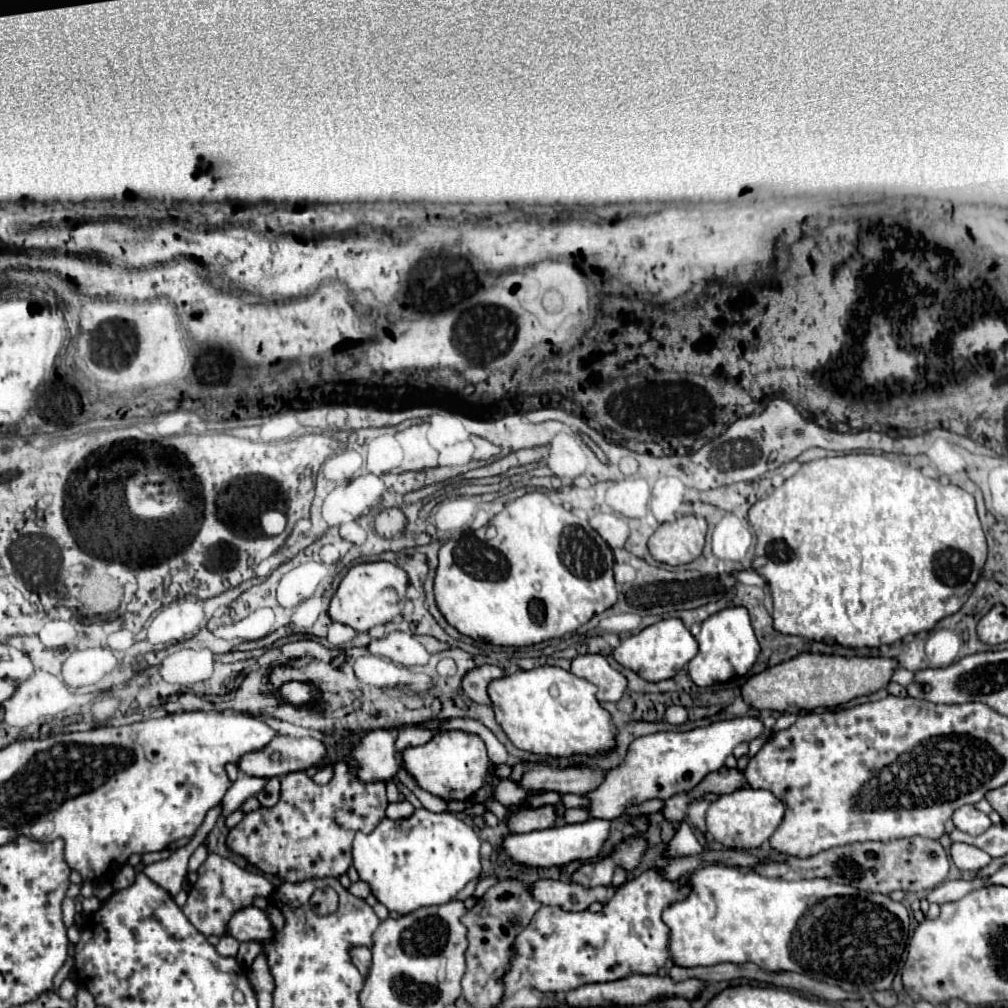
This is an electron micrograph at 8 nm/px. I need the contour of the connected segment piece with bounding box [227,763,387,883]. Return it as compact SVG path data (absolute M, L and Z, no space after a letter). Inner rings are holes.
M345 763L335 765L335 777L327 785L317 785L309 775L303 771L287 773L281 777L281 799L275 807L261 807L251 811L243 817L239 825L229 831L227 845L237 853L243 855L251 865L259 867L263 873L279 875L283 881L305 881L309 877L341 877L347 873L351 865L351 843L355 833L361 829L371 833L377 823L385 817L387 797L383 783L361 783L349 775Z

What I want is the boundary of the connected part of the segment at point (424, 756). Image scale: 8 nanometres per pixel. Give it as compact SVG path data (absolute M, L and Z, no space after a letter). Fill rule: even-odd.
M441 731L425 745L403 749L401 759L405 771L417 781L421 789L445 801L471 801L485 785L487 771L495 767L487 755L483 739L465 731Z

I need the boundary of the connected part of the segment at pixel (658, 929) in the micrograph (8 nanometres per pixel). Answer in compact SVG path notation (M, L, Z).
M647 869L635 879L629 879L623 887L617 889L615 897L609 905L603 905L603 911L591 913L569 913L561 907L541 907L531 923L517 935L513 943L513 959L509 971L503 975L505 997L511 997L521 987L533 987L537 991L551 993L567 993L587 983L605 983L625 979L629 975L655 975L669 959L669 927L663 923L661 913L675 901L687 899L691 893L691 885L681 885L679 881L671 881L663 877L661 869Z

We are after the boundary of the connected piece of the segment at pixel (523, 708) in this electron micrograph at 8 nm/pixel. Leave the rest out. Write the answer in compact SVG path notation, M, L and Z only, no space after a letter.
M543 665L529 671L515 671L493 679L487 687L495 719L509 741L525 751L551 757L569 757L573 753L599 755L615 745L611 715L599 705L589 681L575 677L561 667Z

